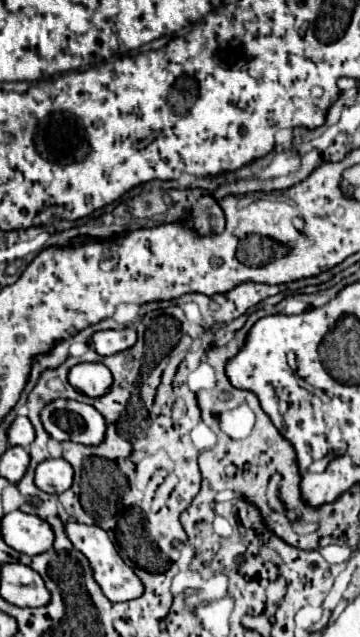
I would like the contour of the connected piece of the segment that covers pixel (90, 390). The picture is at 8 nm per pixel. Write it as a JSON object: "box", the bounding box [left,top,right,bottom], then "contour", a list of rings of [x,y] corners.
{"box":[69,364,113,396],"contour":[[[77,364],[69,372],[69,384],[85,396],[103,396],[111,390],[113,376],[103,364]]]}

